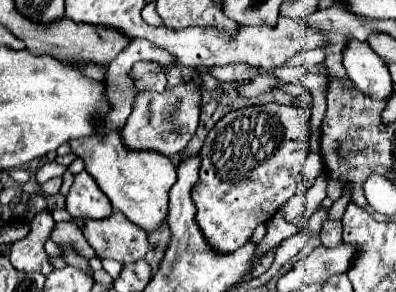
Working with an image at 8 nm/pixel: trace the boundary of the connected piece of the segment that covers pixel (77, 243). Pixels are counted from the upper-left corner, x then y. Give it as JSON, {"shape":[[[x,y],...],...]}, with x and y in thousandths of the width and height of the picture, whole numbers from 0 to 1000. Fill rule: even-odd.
{"shape":[[[184,760],[139,764],[129,818],[141,836],[179,842],[194,866],[222,890],[242,877],[240,860],[212,815],[207,791]]]}

